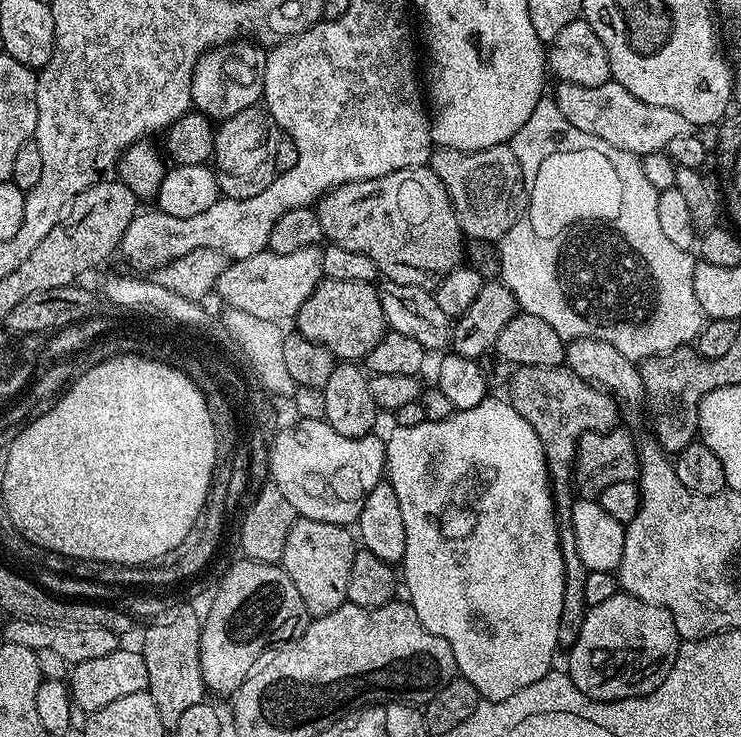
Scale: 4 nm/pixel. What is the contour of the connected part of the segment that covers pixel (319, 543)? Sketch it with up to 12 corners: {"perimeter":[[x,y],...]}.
{"perimeter":[[300,518],[282,567],[309,617],[345,607],[358,551],[342,524]]}

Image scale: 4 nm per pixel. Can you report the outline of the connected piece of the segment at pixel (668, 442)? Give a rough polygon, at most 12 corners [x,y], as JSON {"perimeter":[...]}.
{"perimeter":[[695,347],[648,358],[638,371],[657,396],[655,442],[693,443],[692,404],[718,390],[720,364]]}

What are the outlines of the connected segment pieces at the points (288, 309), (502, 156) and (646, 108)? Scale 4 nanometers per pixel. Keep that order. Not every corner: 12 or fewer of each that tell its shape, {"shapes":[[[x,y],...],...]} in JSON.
{"shapes":[[[265,250],[232,260],[214,292],[285,322],[319,286],[324,253]],[[508,144],[437,147],[469,241],[499,242],[525,211],[526,172]],[[621,84],[555,85],[562,118],[643,158],[693,124]]]}

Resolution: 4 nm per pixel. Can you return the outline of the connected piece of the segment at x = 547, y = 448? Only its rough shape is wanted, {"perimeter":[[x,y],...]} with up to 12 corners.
{"perimeter":[[519,366],[507,399],[544,445],[553,493],[573,487],[574,438],[618,404],[567,367]]}

